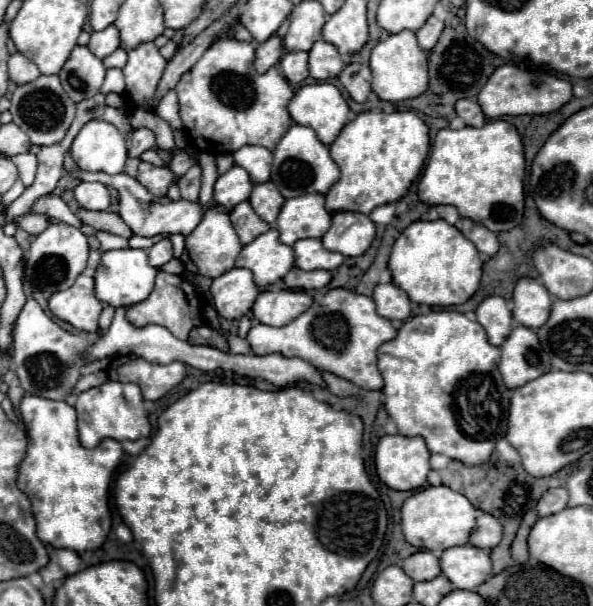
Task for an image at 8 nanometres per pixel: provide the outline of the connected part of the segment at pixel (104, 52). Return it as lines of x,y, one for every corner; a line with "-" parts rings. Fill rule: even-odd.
114,24
104,28
104,30
100,30
100,32
92,32
92,38
90,38
90,44
88,44
88,48
98,58
106,58
118,46
120,46
120,32
118,32
118,28

